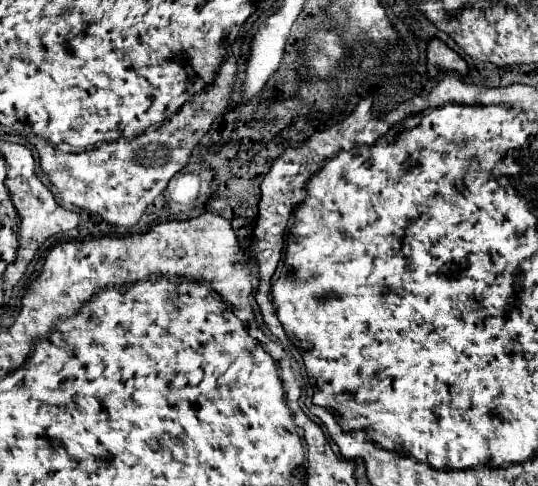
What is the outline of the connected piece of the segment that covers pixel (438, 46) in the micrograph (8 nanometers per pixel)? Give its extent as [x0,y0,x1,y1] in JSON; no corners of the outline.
[428,39,468,77]

